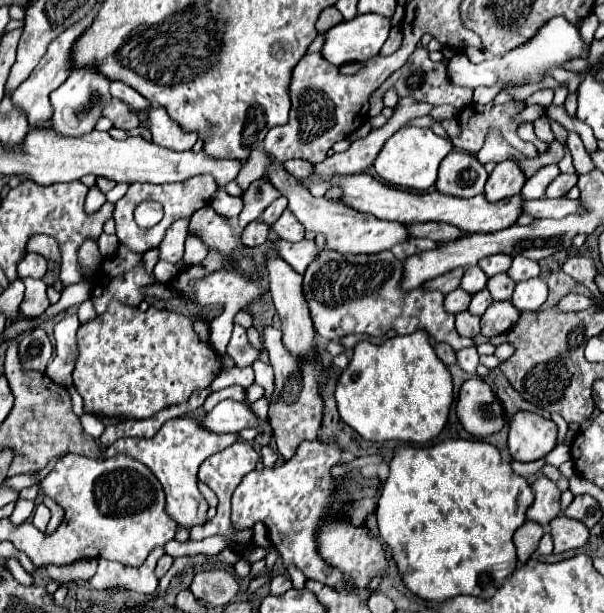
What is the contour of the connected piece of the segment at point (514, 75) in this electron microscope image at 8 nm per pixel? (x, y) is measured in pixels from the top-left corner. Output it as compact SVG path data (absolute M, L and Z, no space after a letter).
M553 17L547 23L543 23L529 41L507 51L503 57L487 57L483 63L473 65L465 53L457 53L447 63L447 71L449 71L451 81L461 87L473 87L473 89L479 85L491 87L499 81L509 83L509 85L531 85L547 77L551 69L563 69L565 63L579 59L583 51L585 51L585 43L581 39L579 27L575 23L565 21L565 17Z

